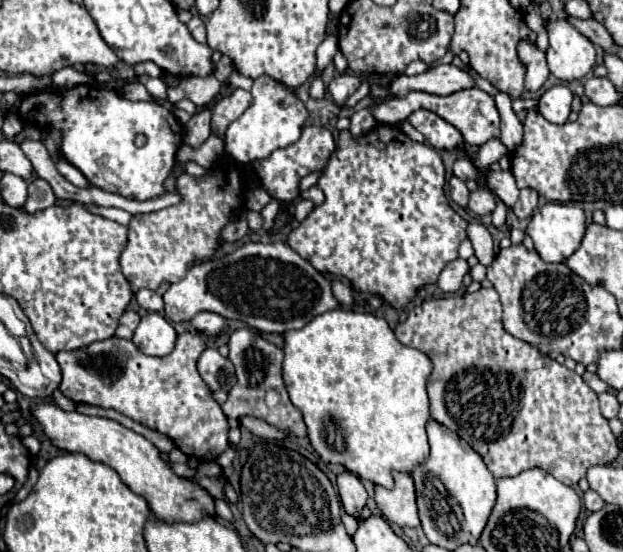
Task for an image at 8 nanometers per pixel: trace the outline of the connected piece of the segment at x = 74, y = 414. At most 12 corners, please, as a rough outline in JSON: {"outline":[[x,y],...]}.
{"outline":[[32,407],[52,445],[112,467],[158,519],[214,515],[148,439],[110,419]]}

